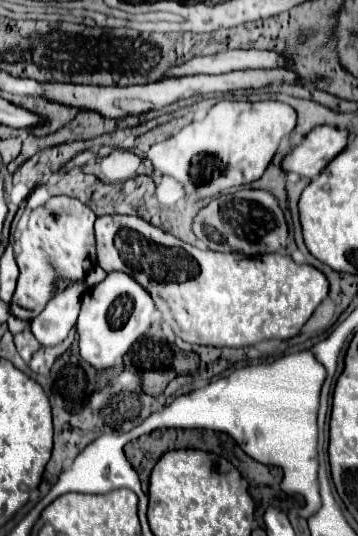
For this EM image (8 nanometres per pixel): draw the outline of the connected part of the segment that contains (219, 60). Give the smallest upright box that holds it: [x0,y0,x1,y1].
[166,50,288,76]

